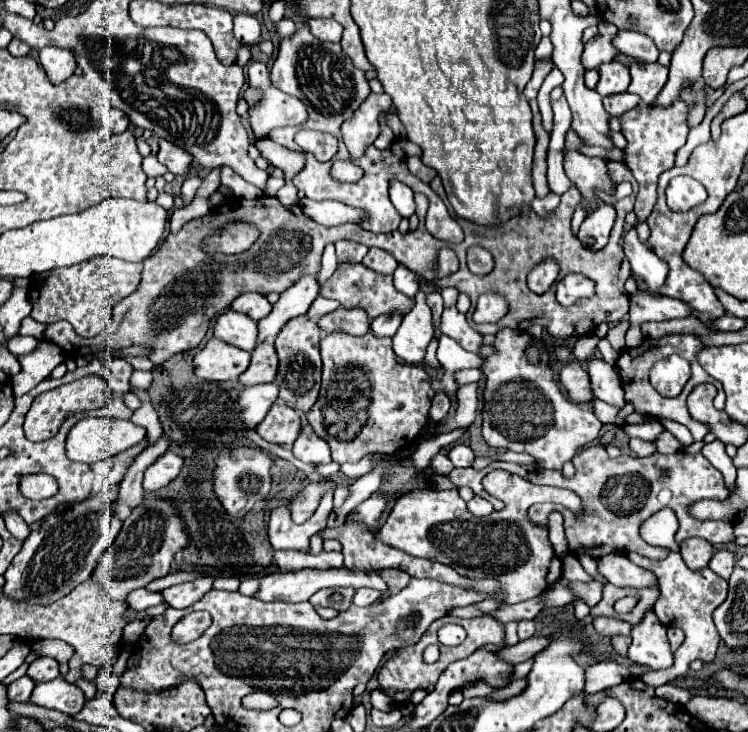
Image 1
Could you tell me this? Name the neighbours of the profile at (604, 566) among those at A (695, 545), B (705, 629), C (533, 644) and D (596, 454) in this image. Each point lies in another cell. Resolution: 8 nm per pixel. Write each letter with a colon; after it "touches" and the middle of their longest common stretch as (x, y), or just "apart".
A: apart
B: touches (641, 567)
C: apart
D: touches (610, 553)

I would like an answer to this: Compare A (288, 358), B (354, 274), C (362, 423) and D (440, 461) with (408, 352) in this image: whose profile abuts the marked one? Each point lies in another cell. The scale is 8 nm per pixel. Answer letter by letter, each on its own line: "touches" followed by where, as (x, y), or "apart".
A: apart
B: touches (411, 308)
C: touches (399, 356)
D: apart

